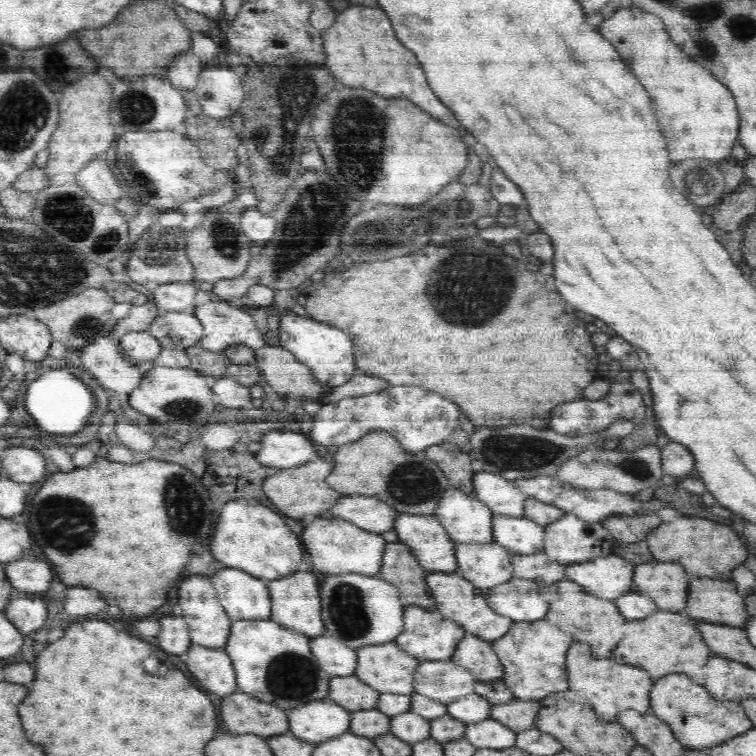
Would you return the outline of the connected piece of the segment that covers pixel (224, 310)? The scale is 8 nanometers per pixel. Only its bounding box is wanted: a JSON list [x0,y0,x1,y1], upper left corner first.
[192,301,265,352]

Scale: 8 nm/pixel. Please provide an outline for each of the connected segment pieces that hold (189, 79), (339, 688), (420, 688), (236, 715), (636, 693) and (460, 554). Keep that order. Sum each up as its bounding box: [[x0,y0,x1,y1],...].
[[164,51,205,90],[330,675,378,710],[414,659,475,704],[220,690,288,736],[566,642,654,722],[456,542,513,591]]

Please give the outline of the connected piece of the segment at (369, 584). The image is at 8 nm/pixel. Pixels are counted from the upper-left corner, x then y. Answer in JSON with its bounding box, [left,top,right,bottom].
[320,574,406,649]

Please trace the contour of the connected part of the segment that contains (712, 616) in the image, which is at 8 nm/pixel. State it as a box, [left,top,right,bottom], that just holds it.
[686,577,751,628]

